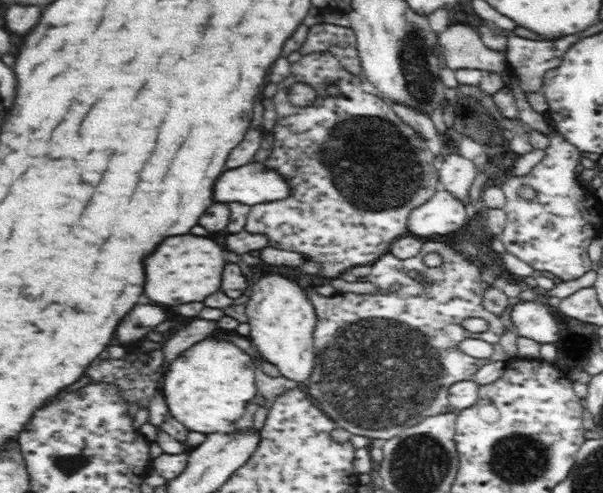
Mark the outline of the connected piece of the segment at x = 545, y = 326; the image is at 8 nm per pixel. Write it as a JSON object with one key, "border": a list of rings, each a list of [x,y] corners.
{"border":[[[516,299],[515,304],[512,304],[510,316],[519,336],[530,338],[541,345],[555,343],[559,339],[553,310],[545,300]]]}

